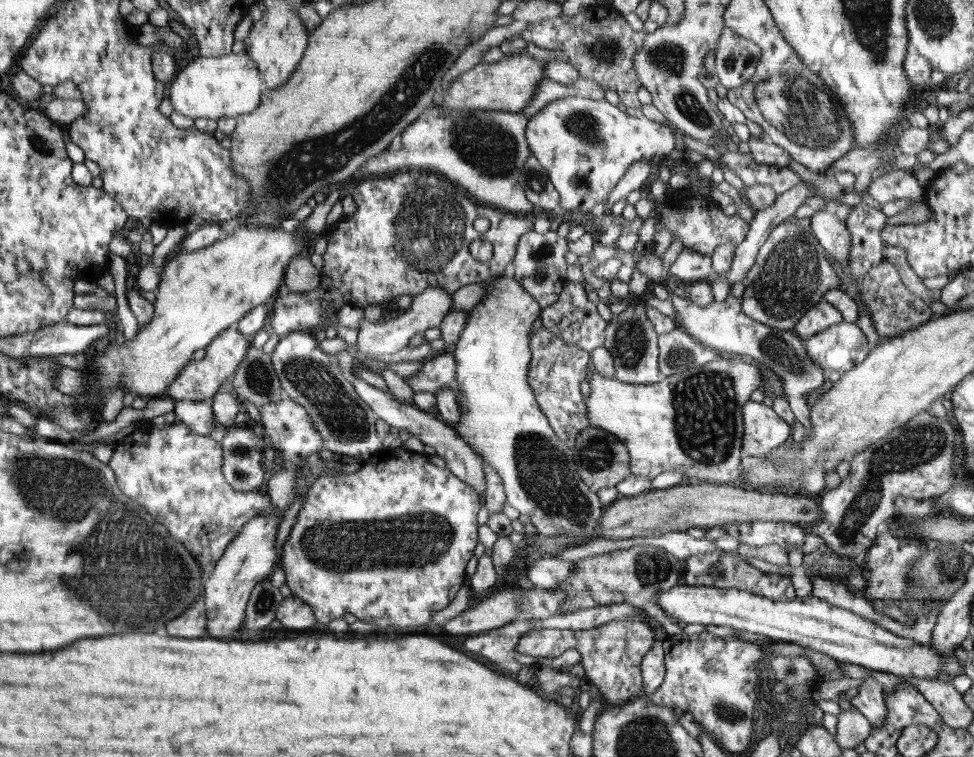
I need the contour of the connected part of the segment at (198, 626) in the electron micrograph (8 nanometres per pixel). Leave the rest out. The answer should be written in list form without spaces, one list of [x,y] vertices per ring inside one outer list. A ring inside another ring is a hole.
[[[204,592],[197,598],[197,602],[178,618],[165,624],[166,632],[172,637],[202,638],[208,636],[207,608],[205,607]]]

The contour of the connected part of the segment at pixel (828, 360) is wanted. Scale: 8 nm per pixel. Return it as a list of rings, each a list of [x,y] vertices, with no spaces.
[[[844,320],[806,339],[805,348],[810,360],[833,377],[854,368],[871,352],[863,330]]]

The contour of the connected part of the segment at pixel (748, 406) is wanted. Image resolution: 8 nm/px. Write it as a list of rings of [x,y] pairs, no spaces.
[[[748,401],[743,406],[743,445],[745,456],[762,456],[791,438],[792,427],[772,407]]]

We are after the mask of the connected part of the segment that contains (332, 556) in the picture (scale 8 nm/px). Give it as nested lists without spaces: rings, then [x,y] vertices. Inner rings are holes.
[[[402,446],[396,449],[382,448],[377,450],[369,460],[363,462],[361,468],[354,473],[323,473],[312,480],[312,486],[303,500],[296,523],[292,526],[291,533],[283,546],[287,551],[281,554],[279,568],[282,568],[286,574],[285,584],[289,586],[292,594],[299,596],[310,605],[320,624],[328,624],[331,620],[343,618],[344,614],[354,614],[358,621],[370,623],[375,629],[379,626],[394,626],[402,633],[422,631],[431,622],[434,612],[446,608],[465,582],[466,564],[474,555],[474,548],[479,542],[479,524],[476,516],[481,506],[480,496],[475,492],[474,487],[452,474],[448,468],[438,467],[430,463],[426,456]]]

